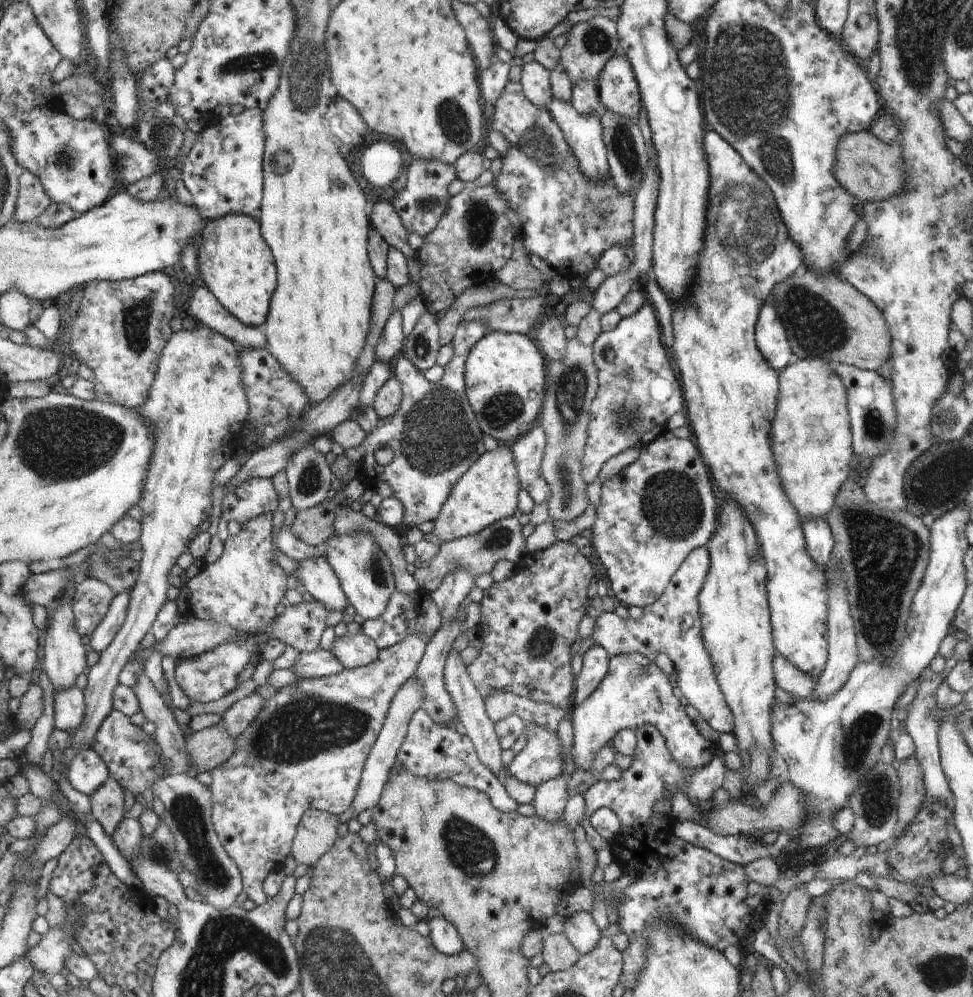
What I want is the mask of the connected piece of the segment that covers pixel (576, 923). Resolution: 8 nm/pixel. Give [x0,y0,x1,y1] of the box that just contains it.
[563,912,602,956]

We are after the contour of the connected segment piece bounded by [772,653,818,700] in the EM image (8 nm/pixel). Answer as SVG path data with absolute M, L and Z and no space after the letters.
M776 654L774 662L774 680L778 688L790 694L796 700L808 700L818 686L818 676L810 676L793 666L786 658Z

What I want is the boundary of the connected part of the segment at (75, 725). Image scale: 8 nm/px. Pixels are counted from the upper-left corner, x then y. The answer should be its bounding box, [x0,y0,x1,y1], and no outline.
[53,688,86,734]

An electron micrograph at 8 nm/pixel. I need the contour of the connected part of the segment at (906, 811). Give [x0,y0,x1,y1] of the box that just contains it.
[897,755,926,832]

